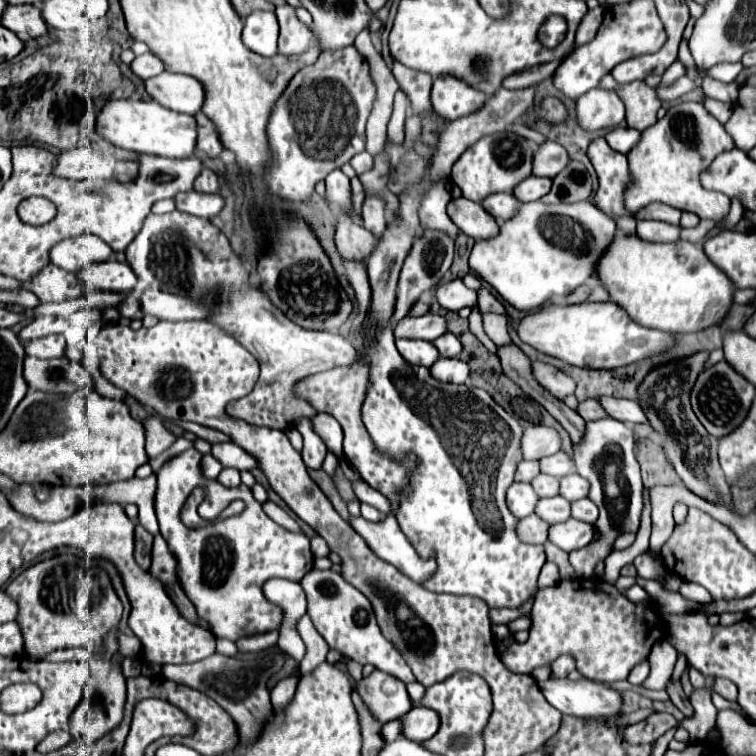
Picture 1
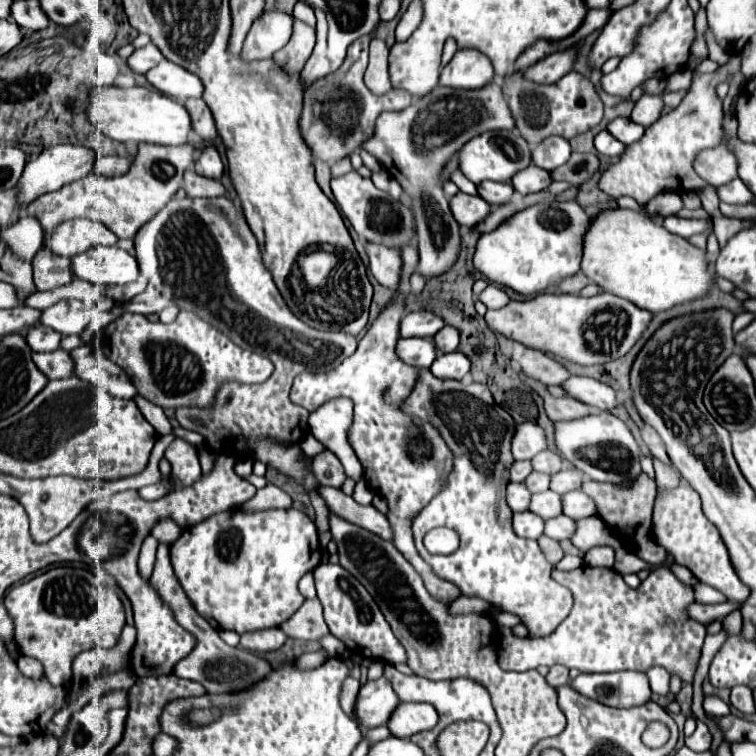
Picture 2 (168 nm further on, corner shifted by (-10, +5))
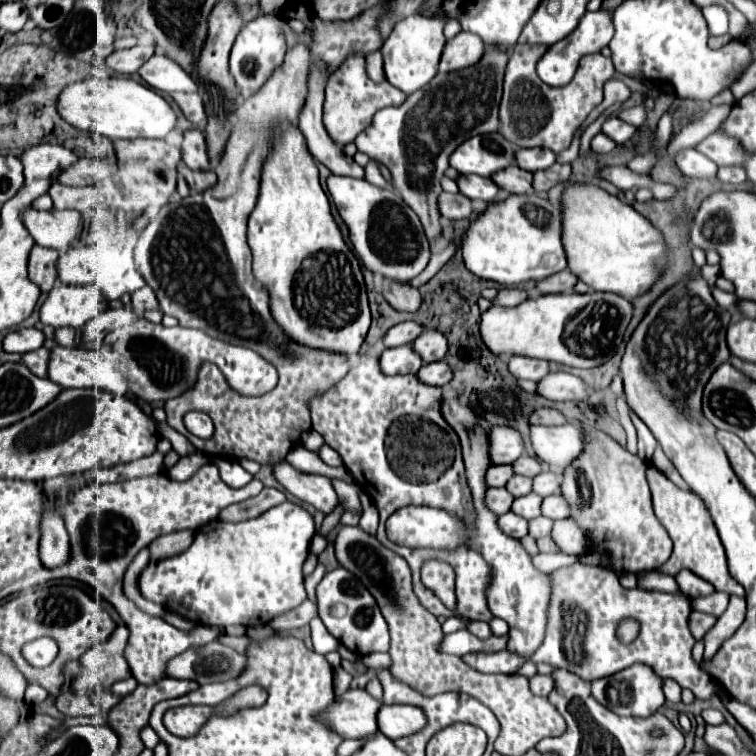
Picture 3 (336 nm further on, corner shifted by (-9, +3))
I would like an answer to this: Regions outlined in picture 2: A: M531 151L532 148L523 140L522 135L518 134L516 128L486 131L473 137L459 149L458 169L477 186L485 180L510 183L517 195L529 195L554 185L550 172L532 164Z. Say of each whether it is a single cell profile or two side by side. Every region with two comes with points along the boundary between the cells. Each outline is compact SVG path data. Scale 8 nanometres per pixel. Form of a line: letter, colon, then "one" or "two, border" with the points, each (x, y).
A: two, border (532, 164), (518, 171), (510, 179), (510, 182)

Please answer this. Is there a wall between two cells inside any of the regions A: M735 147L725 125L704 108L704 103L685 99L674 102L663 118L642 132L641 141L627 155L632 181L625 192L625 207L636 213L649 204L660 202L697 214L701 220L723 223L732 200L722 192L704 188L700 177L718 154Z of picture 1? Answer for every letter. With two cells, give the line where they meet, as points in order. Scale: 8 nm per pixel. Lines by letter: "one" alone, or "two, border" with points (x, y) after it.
A: one

